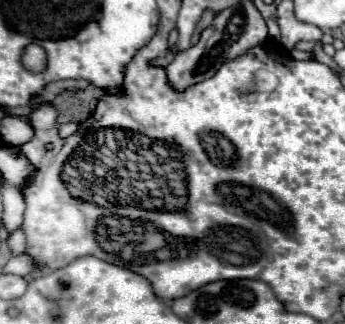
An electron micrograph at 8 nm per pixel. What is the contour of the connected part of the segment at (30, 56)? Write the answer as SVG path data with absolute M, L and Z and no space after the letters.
M32 43L32 45L26 49L22 61L24 61L24 65L26 65L28 69L44 69L44 65L46 65L44 49L42 49L40 45L34 45L34 43Z

